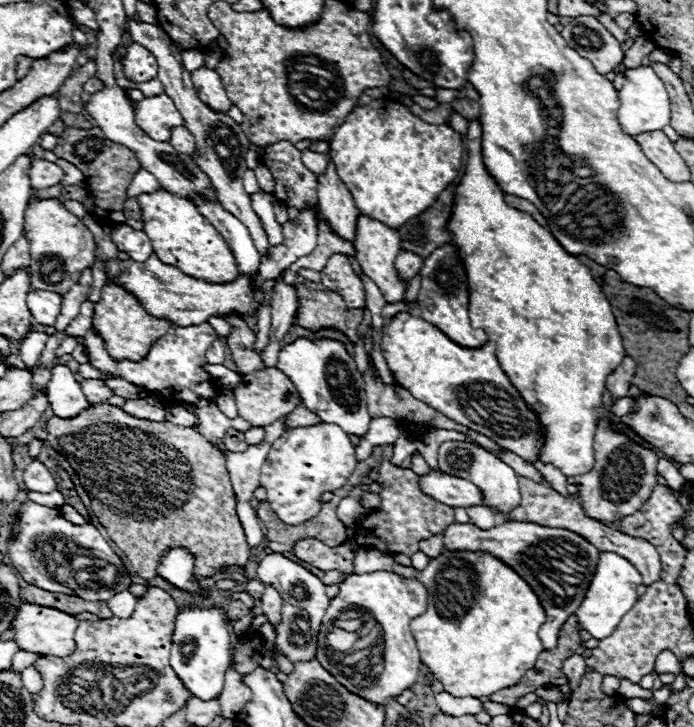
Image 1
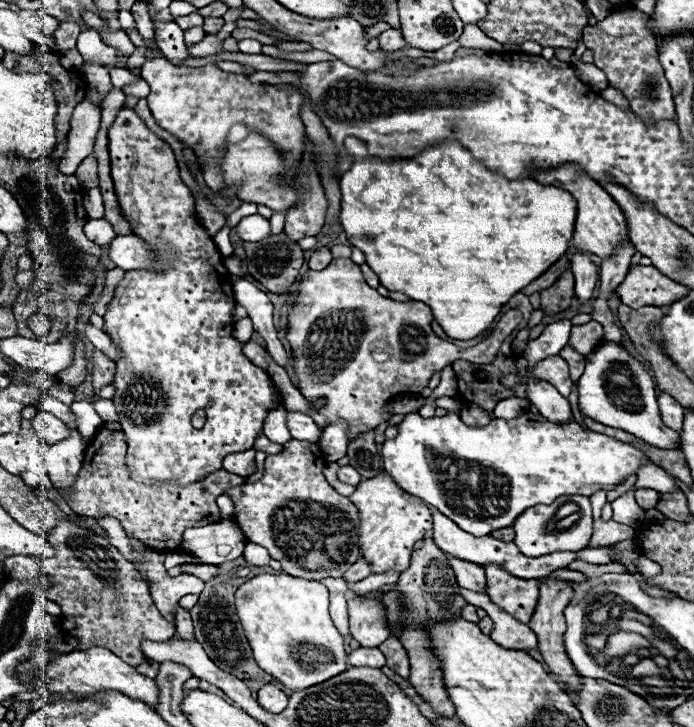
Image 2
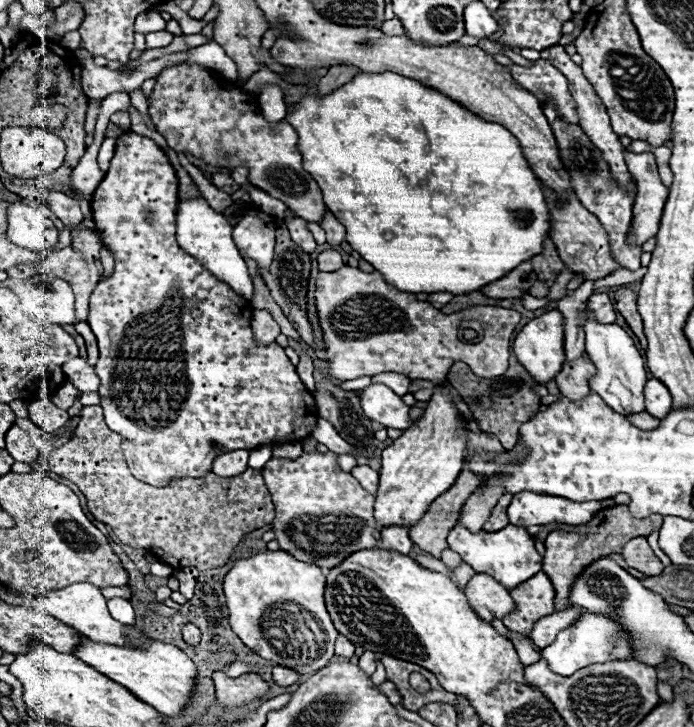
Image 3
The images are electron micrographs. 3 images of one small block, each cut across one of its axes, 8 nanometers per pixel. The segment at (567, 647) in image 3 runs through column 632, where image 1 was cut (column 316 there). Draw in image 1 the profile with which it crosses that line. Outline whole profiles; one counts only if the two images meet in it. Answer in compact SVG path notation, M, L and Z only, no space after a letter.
M372 572L372 574L352 574L350 578L346 578L344 582L340 582L340 594L336 598L330 600L328 612L324 616L322 622L322 632L320 638L326 636L326 628L332 620L336 620L342 612L346 612L348 608L358 606L364 608L366 612L370 612L374 616L374 620L380 624L382 634L384 634L384 662L380 664L370 664L368 668L364 668L364 672L356 672L352 678L346 678L334 664L330 664L328 654L324 652L324 642L320 642L318 646L318 662L332 672L332 676L350 692L354 692L360 698L370 700L372 704L388 704L390 698L400 696L404 690L408 690L412 684L416 684L418 674L420 674L420 654L416 648L416 642L412 638L410 632L410 620L414 616L420 616L426 608L426 588L424 584L420 584L416 578L402 578L394 572Z

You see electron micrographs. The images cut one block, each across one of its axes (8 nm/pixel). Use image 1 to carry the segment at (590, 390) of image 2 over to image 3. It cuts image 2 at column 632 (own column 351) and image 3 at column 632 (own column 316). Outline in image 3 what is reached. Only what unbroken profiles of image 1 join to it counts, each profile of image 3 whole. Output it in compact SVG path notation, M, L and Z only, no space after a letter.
M588 312L586 320L586 354L596 366L596 374L590 378L590 388L596 392L606 406L610 406L616 414L632 416L644 412L644 386L648 382L644 358L640 356L634 340L628 332L618 324L598 324Z

